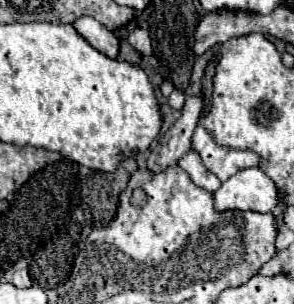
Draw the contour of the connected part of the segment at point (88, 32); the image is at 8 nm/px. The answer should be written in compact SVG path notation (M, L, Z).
M81 16L73 22L77 34L81 34L95 50L101 50L109 58L117 58L119 54L119 38L111 30L107 30L101 22L91 16Z

